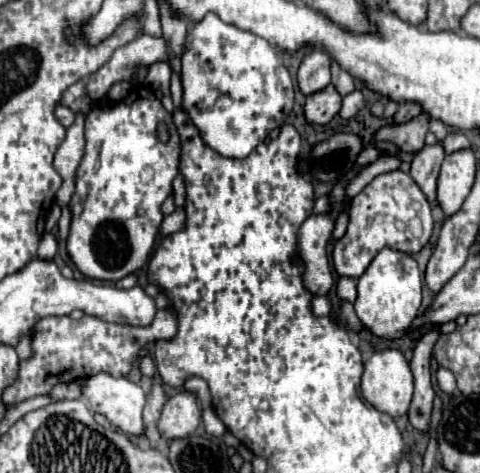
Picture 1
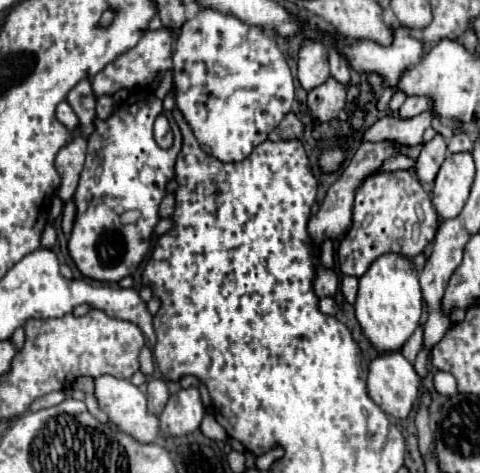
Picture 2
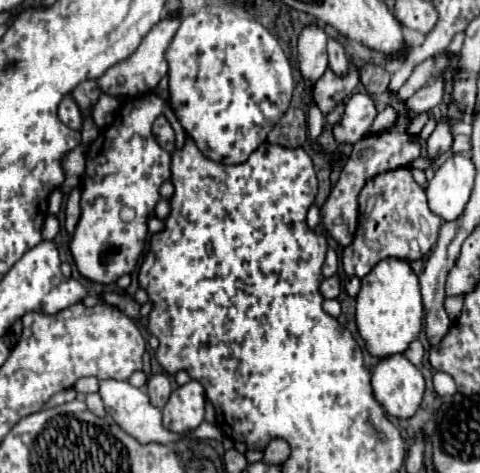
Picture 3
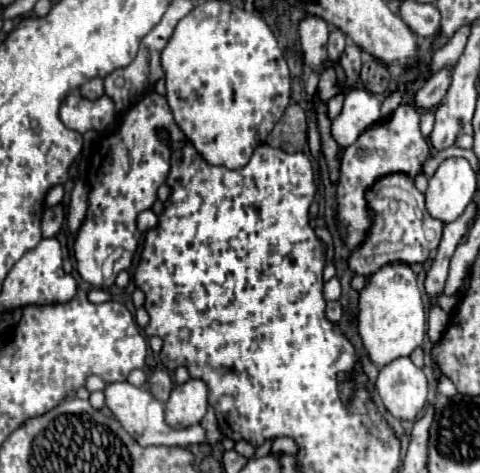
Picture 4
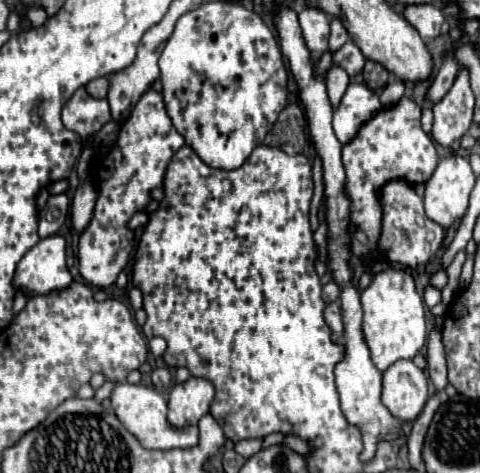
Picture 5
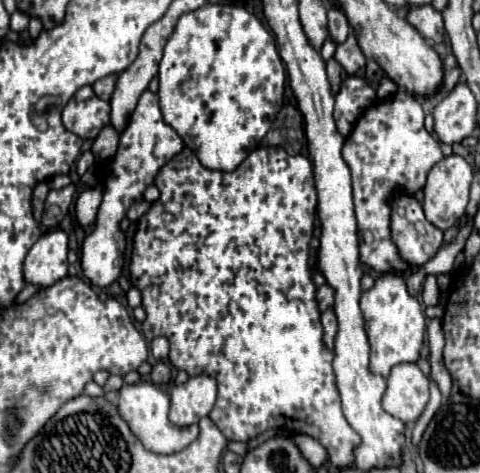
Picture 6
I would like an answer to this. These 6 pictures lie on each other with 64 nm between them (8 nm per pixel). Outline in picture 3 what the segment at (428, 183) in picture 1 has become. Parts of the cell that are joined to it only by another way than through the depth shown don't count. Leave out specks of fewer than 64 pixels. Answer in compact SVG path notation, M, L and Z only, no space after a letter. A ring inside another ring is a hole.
M442 122L436 126L434 134L428 138L426 142L426 158L428 160L434 160L438 158L440 154L448 152L452 146L452 134L450 134L450 124L448 122Z

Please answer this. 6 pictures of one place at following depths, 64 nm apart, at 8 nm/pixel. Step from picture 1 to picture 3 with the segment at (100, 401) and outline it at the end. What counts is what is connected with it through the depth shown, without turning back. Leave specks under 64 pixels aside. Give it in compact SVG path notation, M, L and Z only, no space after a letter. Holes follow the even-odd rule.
M100 380L100 390L98 394L102 396L104 408L106 412L114 418L114 422L124 428L124 432L128 432L130 436L134 436L140 444L150 444L150 442L158 442L158 444L170 444L176 442L180 436L174 432L168 432L162 426L162 412L158 408L154 408L150 404L150 398L144 390L132 386L126 380Z

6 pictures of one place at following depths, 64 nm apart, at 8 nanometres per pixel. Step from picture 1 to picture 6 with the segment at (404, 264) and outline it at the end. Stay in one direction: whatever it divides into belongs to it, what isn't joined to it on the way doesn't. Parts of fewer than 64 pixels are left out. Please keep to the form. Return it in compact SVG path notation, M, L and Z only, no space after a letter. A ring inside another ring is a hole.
M398 272L380 274L374 286L362 292L360 308L366 320L366 334L370 340L370 368L374 374L388 376L392 366L400 362L416 362L426 334L426 316L420 302L408 292L406 278Z

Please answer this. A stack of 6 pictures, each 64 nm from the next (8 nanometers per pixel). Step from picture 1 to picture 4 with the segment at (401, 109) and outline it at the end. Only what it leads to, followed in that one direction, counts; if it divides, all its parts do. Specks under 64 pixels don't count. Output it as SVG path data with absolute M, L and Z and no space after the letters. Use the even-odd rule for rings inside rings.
M440 70L436 72L414 96L414 106L418 108L434 108L438 106L444 96L446 96L446 90L450 86L450 72L448 70Z

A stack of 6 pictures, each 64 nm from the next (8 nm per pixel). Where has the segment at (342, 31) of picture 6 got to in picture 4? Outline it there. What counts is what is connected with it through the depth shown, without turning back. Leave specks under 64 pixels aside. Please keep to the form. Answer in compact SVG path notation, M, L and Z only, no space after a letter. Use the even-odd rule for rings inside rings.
M334 28L330 34L330 40L328 40L328 58L332 64L340 62L344 46L346 46L346 36L338 28Z

